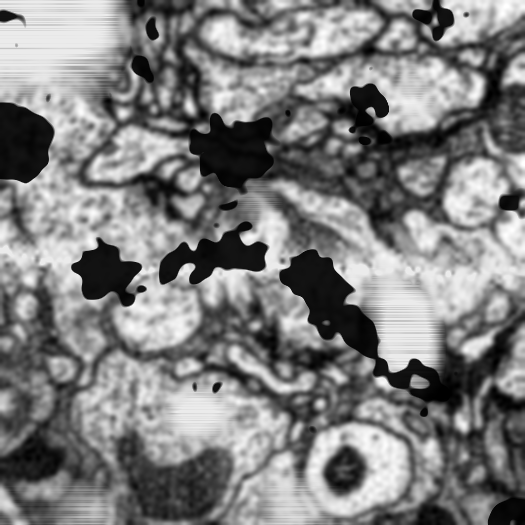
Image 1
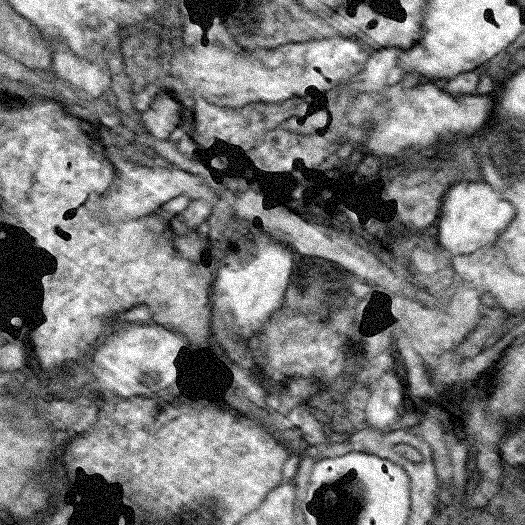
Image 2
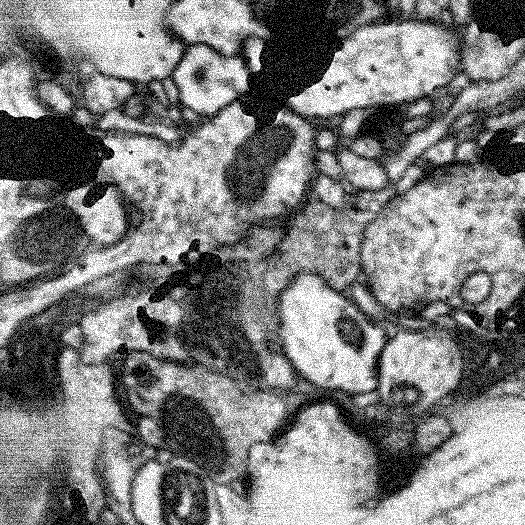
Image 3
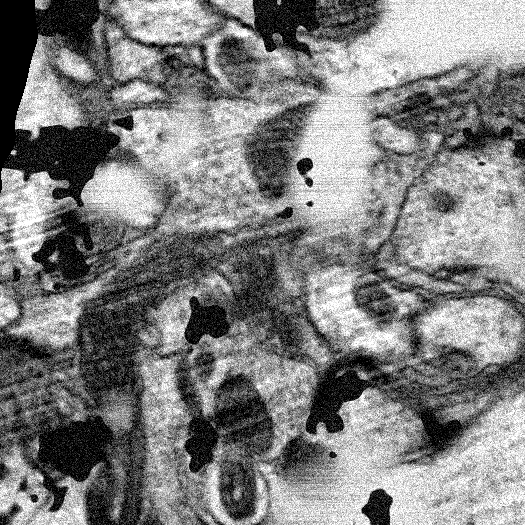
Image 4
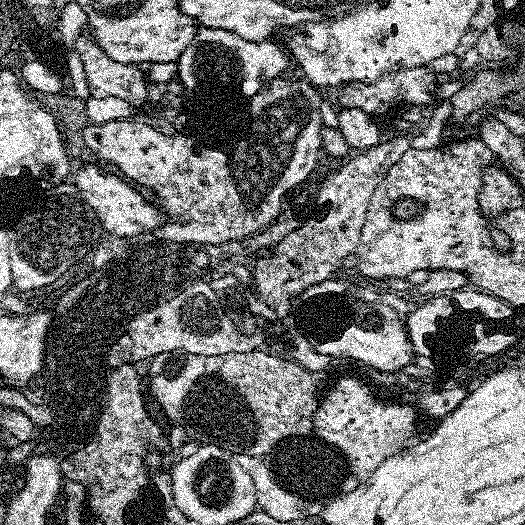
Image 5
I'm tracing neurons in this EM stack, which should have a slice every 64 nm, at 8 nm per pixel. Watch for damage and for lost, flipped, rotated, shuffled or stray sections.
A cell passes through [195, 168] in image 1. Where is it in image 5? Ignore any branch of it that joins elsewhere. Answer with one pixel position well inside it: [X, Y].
[330, 140]

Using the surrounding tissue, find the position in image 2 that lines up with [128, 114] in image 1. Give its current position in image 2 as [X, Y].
[125, 158]

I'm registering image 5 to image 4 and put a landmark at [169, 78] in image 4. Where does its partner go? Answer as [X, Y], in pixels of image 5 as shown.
[147, 94]

